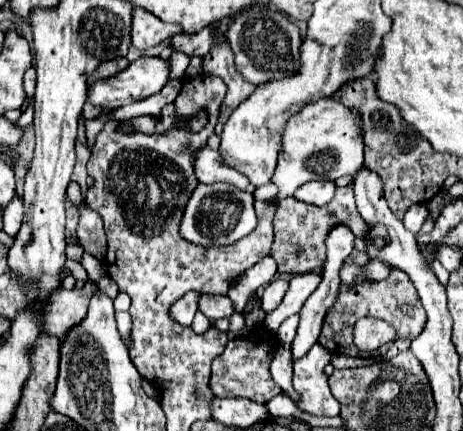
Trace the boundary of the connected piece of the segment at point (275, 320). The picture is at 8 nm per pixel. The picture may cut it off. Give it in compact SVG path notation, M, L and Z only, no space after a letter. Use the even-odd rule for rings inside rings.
M312 271L312 273L304 273L304 275L292 277L292 279L290 279L290 289L288 289L284 301L282 301L272 313L268 313L268 315L264 317L262 325L264 325L270 333L274 333L286 317L290 317L290 315L294 315L294 313L300 311L300 307L302 307L304 301L310 297L310 293L318 287L318 283L320 283L320 275L314 273L314 271Z

